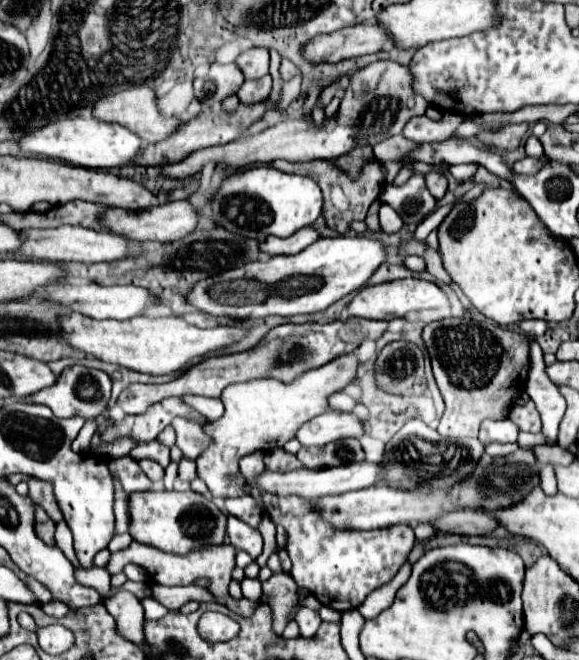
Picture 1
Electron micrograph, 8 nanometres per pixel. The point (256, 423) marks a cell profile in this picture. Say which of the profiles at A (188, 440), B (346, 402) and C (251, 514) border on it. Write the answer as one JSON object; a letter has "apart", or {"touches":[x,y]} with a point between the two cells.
{"A":{"touches":[210,442]},"B":{"touches":[330,396]},"C":{"touches":[233,497]}}

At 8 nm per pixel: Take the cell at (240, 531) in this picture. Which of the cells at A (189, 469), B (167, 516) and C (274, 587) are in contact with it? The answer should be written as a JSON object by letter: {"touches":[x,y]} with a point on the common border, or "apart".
{"A":"apart","B":{"touches":[226,526]},"C":"apart"}

